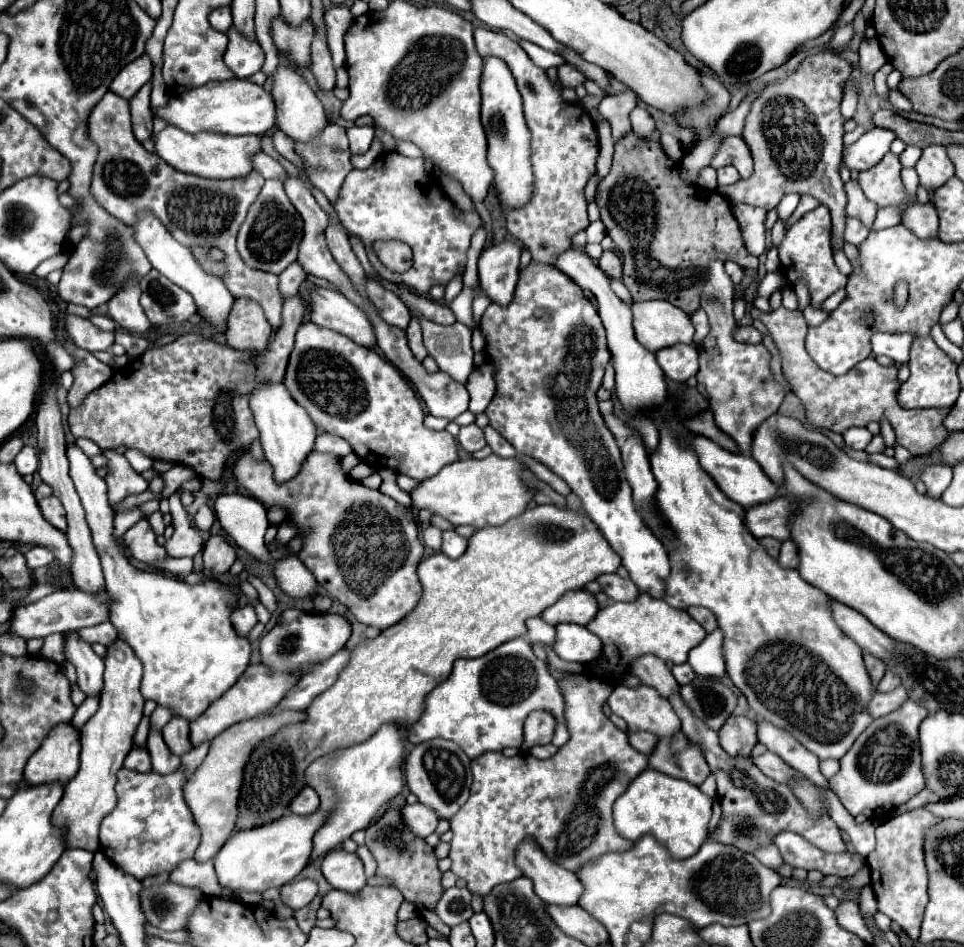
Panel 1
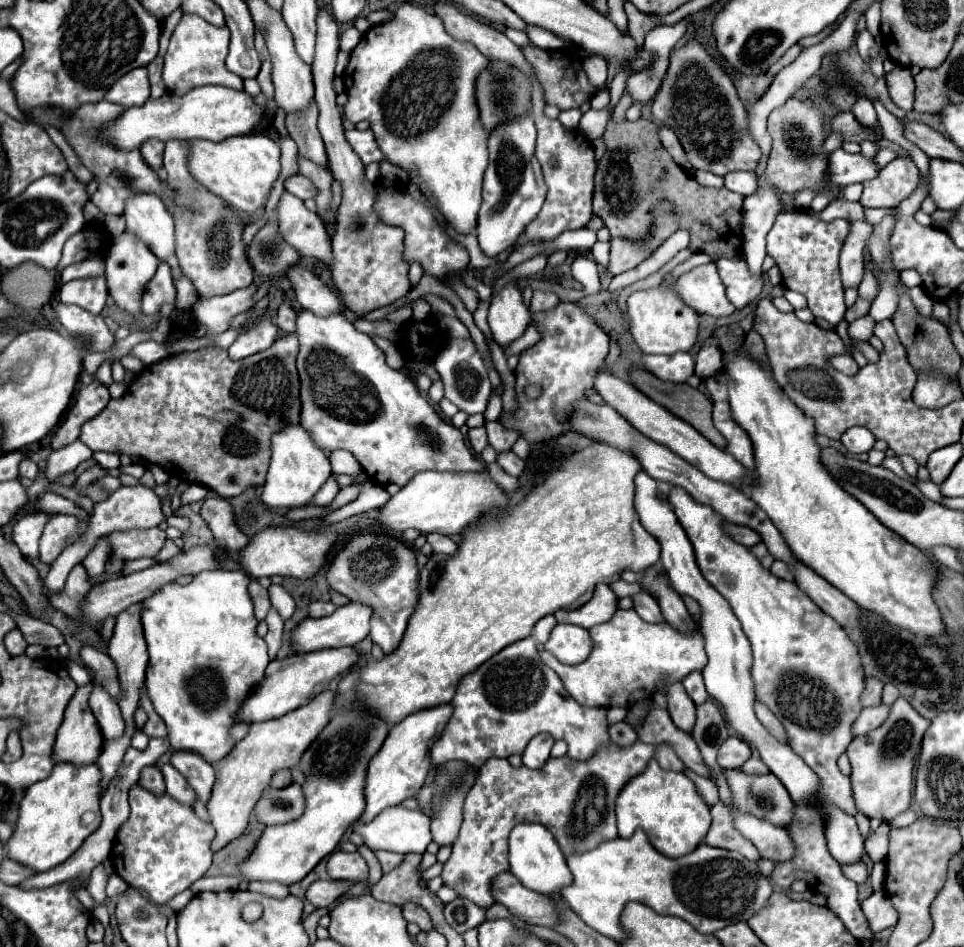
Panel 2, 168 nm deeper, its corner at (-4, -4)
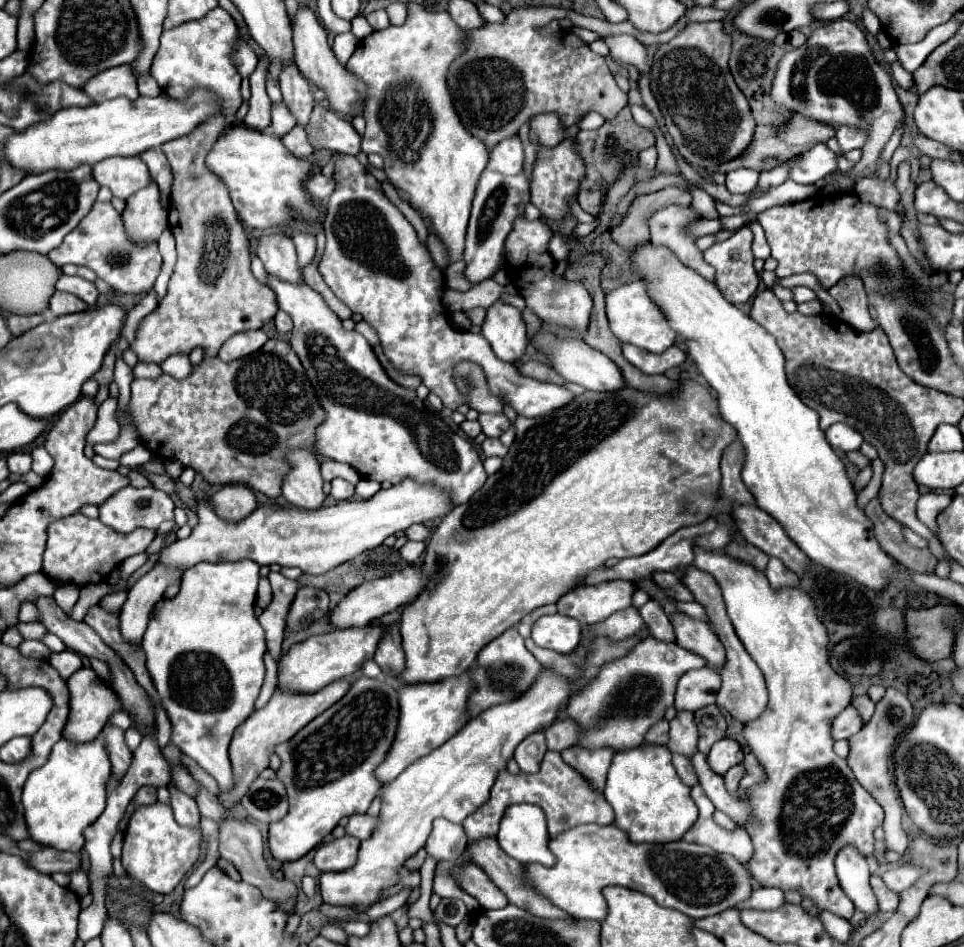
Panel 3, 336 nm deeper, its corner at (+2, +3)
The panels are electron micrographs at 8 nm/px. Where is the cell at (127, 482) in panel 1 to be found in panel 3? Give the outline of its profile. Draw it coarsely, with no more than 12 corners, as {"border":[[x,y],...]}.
{"border":[[158,488],[118,490],[100,520],[118,534],[158,530],[174,520],[172,498]]}

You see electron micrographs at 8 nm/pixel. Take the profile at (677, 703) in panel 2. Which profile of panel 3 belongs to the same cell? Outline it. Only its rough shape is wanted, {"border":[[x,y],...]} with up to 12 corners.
{"border":[[692,712],[670,722],[670,752],[692,758],[698,728]]}

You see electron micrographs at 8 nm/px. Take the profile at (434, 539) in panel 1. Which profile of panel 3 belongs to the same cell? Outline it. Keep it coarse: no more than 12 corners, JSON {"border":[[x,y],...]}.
{"border":[[406,542],[400,556],[416,562],[426,548],[426,542]]}

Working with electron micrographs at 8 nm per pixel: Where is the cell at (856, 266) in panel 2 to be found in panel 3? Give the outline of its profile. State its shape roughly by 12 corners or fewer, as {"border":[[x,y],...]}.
{"border":[[858,276],[828,290],[842,318],[860,332],[878,324],[868,314],[868,300]]}

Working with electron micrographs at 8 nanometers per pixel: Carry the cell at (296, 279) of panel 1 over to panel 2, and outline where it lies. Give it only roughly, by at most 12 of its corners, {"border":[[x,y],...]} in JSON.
{"border":[[288,301],[278,307],[276,325],[294,333],[296,311]]}

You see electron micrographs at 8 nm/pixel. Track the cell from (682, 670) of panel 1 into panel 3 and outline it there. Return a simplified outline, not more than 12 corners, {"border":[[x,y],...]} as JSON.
{"border":[[708,666],[678,680],[676,710],[716,704],[720,674]]}

